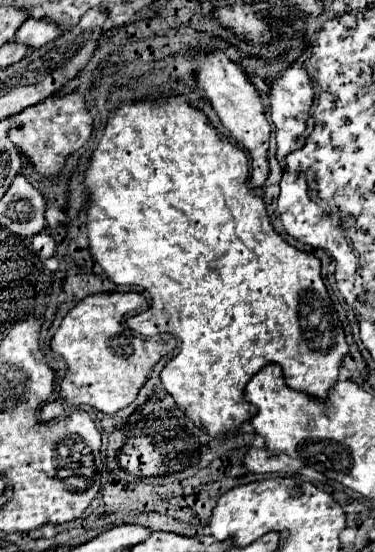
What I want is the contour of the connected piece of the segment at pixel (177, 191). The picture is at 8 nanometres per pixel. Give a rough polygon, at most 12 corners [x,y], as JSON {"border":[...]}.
{"border":[[125,103],[85,175],[93,259],[173,335],[161,383],[237,435],[269,363],[327,401],[349,345],[245,153]]}

